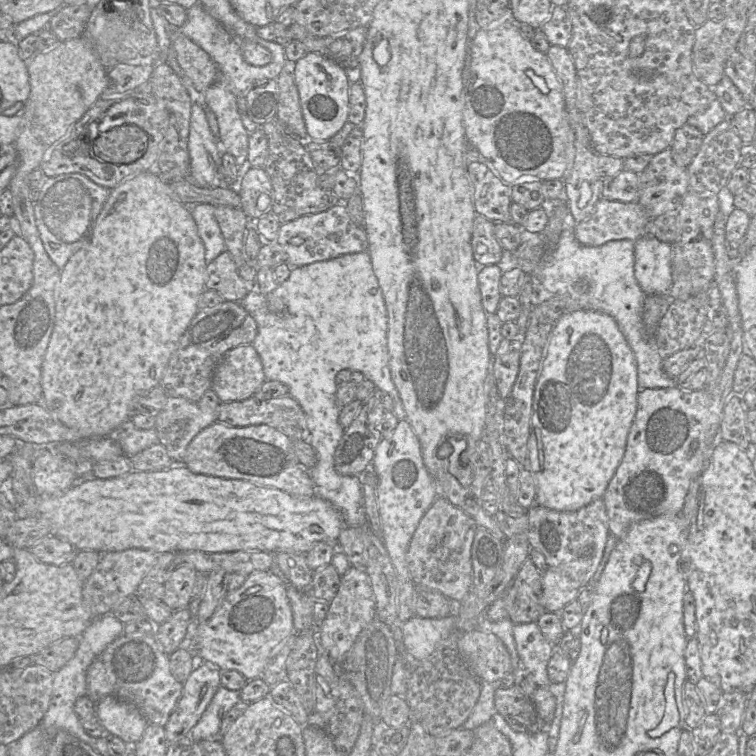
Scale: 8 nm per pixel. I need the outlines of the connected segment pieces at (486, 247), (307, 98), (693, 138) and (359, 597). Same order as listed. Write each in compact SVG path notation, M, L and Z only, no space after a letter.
M476 215L473 222L472 249L476 262L481 265L497 265L505 250L495 235L495 223L484 216Z
M307 52L295 62L294 80L309 140L330 140L348 121L350 82L346 70L320 54Z
M687 123L679 128L670 146L674 162L687 168L699 152L704 137L699 129Z
M351 566L341 576L336 596L330 602L329 610L319 630L320 642L324 652L335 664L341 664L360 633L376 618L376 601L372 585L365 569Z

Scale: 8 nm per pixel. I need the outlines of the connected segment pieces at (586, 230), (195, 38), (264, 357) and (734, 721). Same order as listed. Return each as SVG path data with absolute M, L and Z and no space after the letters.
M601 198L595 205L593 213L575 226L577 241L585 246L601 246L613 240L636 241L646 235L645 227L650 218L638 202L624 203Z
M200 3L187 9L187 20L179 27L179 30L193 42L198 44L213 59L218 68L216 81L209 86L203 93L195 90L191 80L185 75L180 67L176 53L173 49L169 50L164 61L180 77L182 83L187 88L190 95L194 95L194 102L204 103L206 108L212 110L216 116L219 126L219 143L222 153L229 153L235 158L237 168L247 161L250 134L243 125L241 115L238 111L237 99L246 96L247 92L259 81L264 79L277 79L281 73L286 57L284 47L276 42L261 39L256 34L257 27L245 22L241 26L240 32L246 35L247 41L256 42L267 48L272 55L272 60L265 66L253 66L247 63L242 55L241 43L230 33L221 23L209 15Z
M368 251L345 254L333 259L292 267L287 280L272 292L286 305L283 313L272 313L268 309L267 296L253 288L241 301L241 305L257 323L257 335L251 343L260 356L267 381L279 381L289 388L303 409L310 431L308 442L317 452L316 465L308 469L314 483L314 493L330 502L342 515L344 527L367 524L364 515L363 492L360 475L341 475L334 468L334 453L345 428L339 422L340 404L336 398L336 375L342 369L361 372L377 388L387 392L393 399L392 412L400 420L406 412L396 389L389 365L387 344L388 314L382 290L374 274Z
M741 691L723 692L715 712L723 732L739 732L749 693Z

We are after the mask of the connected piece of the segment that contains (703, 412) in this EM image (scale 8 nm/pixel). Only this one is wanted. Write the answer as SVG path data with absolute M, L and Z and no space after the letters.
M721 212L716 217L712 248L715 258L713 281L720 290L722 305L728 317L728 326L731 329L729 355L720 376L714 382L699 390L683 390L679 387L640 389L637 396L636 413L627 436L623 458L602 497L606 507L610 534L618 539L622 538L629 527L637 522L681 513L684 498L691 483L701 475L710 459L714 445L718 440L721 440L719 439L719 428L727 392L733 392L734 373L739 359L744 353L743 328L739 311L735 270L731 268L729 246L726 241L727 218L728 216L724 216Z

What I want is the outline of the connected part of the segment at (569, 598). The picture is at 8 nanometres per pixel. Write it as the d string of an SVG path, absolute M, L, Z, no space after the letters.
M548 567L543 572L542 605L545 611L560 613L566 605L577 599L581 586L555 567Z

